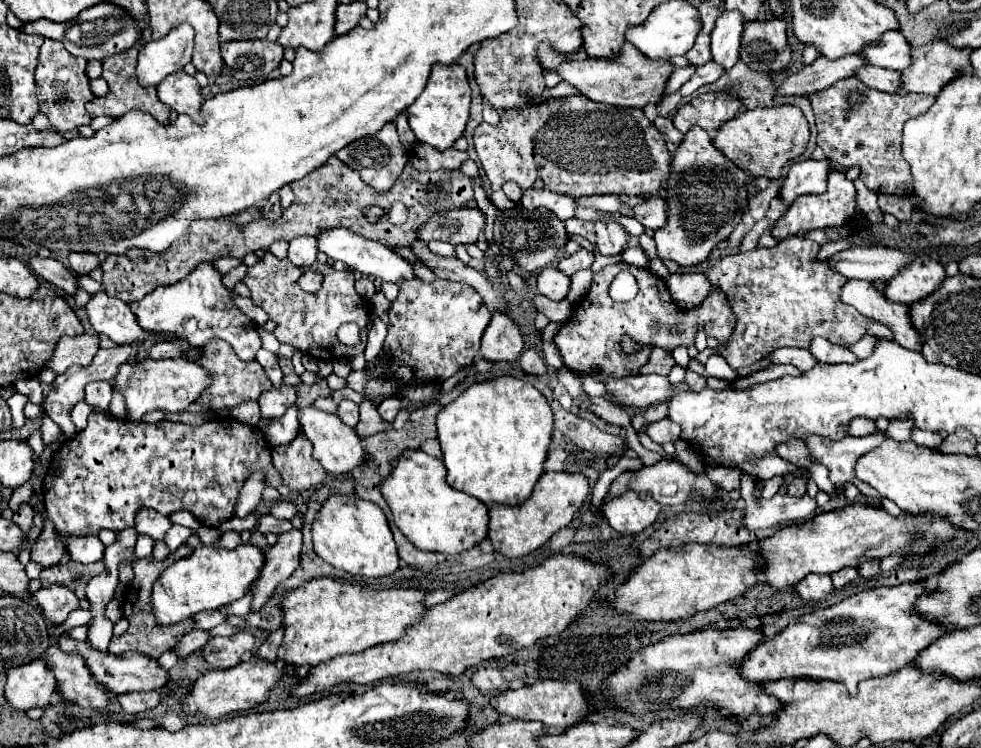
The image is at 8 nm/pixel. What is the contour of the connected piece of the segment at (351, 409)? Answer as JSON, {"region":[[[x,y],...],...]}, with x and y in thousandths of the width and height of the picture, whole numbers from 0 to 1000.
{"region":[[[349,533],[347,539],[345,539],[345,552],[343,552],[353,568],[357,568],[357,571],[363,571],[363,566],[365,566],[365,541],[361,539],[361,536],[357,536],[357,533]]]}

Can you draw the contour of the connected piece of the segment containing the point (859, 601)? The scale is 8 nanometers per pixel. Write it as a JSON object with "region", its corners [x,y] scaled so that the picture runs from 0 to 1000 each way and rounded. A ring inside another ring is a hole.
{"region":[[[913,782],[913,785],[895,785],[885,787],[879,793],[873,793],[848,811],[832,814],[824,822],[809,825],[801,841],[791,846],[787,854],[777,857],[773,865],[769,865],[758,884],[754,886],[754,902],[758,908],[765,908],[767,913],[781,913],[781,910],[793,910],[799,905],[826,905],[826,908],[856,908],[866,921],[873,921],[873,913],[885,905],[897,905],[905,902],[909,897],[915,897],[932,884],[938,868],[946,865],[950,857],[960,852],[964,846],[962,838],[956,833],[944,830],[934,822],[932,803],[936,795],[946,793],[946,787],[940,787],[938,782]]]}

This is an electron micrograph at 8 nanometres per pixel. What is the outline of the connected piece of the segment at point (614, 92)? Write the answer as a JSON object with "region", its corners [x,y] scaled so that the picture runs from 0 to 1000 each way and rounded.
{"region":[[[552,57],[548,63],[548,79],[555,92],[567,92],[575,108],[585,114],[599,132],[632,143],[656,143],[659,138],[673,138],[679,111],[687,95],[683,82],[661,79],[656,71],[644,63],[644,57],[636,57],[634,71],[628,79],[599,76],[595,82],[577,82],[577,76],[563,68],[559,57]]]}

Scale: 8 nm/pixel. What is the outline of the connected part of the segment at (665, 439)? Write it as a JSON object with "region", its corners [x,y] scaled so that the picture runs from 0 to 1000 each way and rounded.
{"region":[[[675,560],[675,563],[669,563],[665,568],[659,571],[659,582],[669,590],[671,595],[677,595],[677,592],[687,592],[693,587],[693,568],[691,566],[685,566],[683,560]]]}

